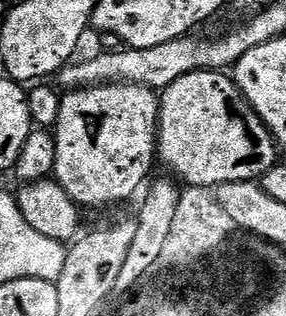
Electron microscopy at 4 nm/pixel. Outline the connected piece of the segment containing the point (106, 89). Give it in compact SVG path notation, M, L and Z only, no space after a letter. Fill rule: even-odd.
M120 82L88 85L63 95L61 117L53 128L57 145L53 178L80 208L107 207L140 194L151 166L157 163L159 100L149 87Z

